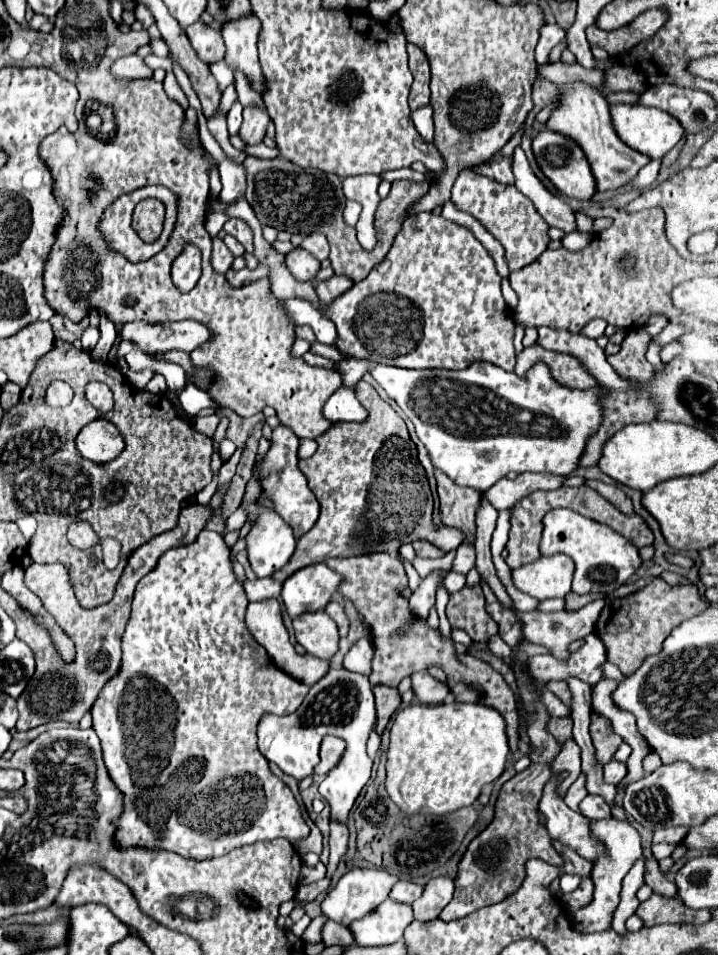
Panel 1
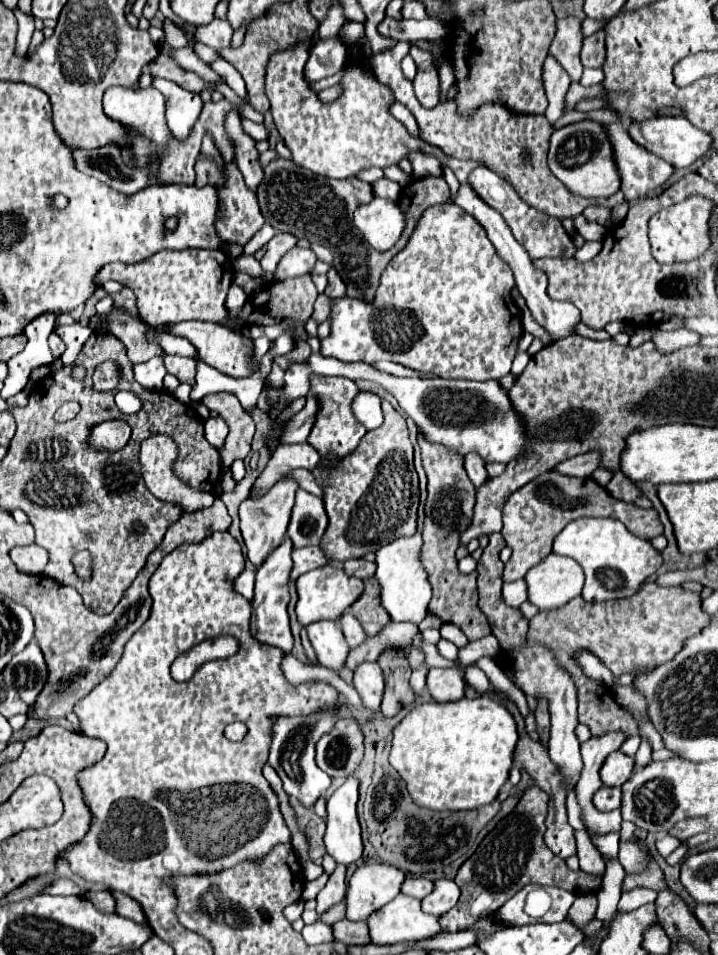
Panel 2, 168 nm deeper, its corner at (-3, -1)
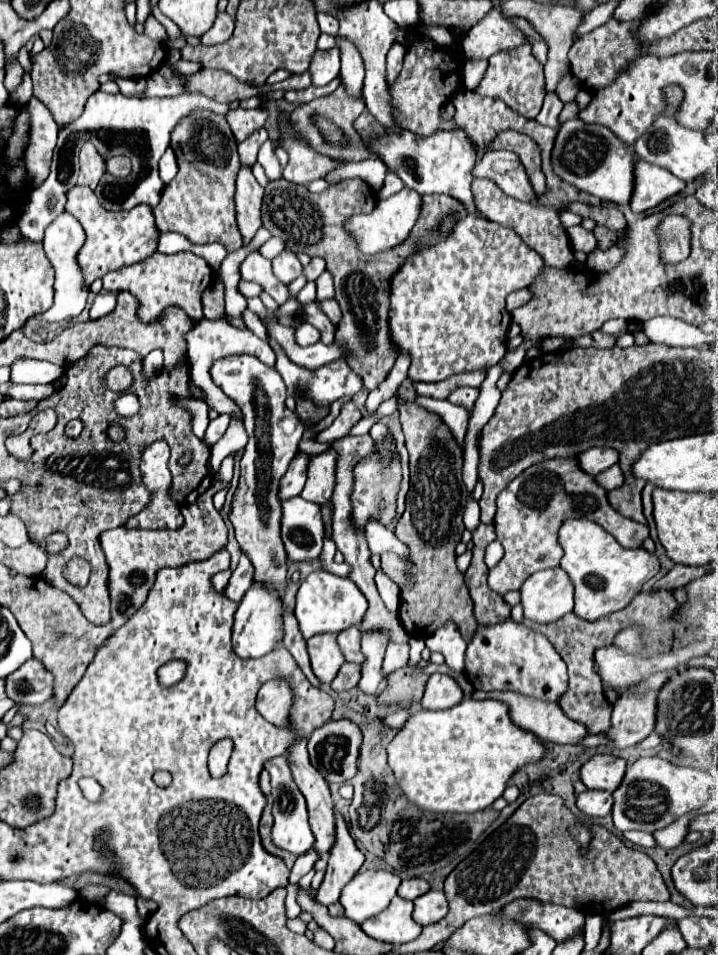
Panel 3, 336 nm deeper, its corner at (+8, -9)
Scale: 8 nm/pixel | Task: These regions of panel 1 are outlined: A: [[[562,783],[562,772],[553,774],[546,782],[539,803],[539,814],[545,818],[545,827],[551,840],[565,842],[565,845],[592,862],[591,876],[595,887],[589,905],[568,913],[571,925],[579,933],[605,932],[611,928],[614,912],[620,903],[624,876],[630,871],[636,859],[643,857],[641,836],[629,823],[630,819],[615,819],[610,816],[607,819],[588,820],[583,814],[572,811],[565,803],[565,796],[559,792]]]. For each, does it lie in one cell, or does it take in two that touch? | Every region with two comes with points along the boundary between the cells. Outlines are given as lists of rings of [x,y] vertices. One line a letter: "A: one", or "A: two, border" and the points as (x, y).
A: two, border (590, 820), (587, 826), (589, 828), (589, 835), (602, 846), (602, 851), (592, 862)

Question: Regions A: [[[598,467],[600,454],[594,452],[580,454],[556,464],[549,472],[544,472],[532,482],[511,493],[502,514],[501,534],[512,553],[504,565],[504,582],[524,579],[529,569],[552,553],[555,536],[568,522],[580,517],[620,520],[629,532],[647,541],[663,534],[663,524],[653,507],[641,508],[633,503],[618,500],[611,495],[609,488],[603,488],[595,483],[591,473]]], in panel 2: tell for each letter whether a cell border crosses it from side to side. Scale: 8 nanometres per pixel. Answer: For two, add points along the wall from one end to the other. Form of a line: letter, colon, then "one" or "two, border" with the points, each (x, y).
A: two, border (552, 469), (565, 475), (590, 477)

